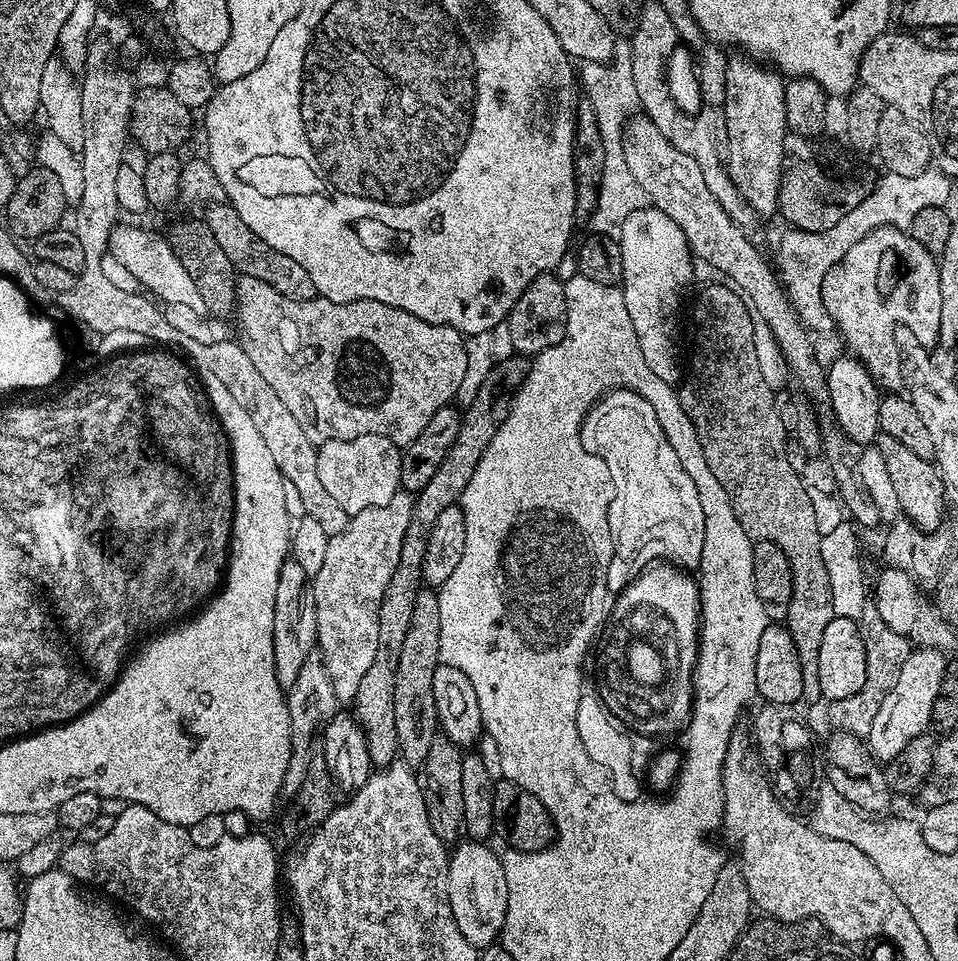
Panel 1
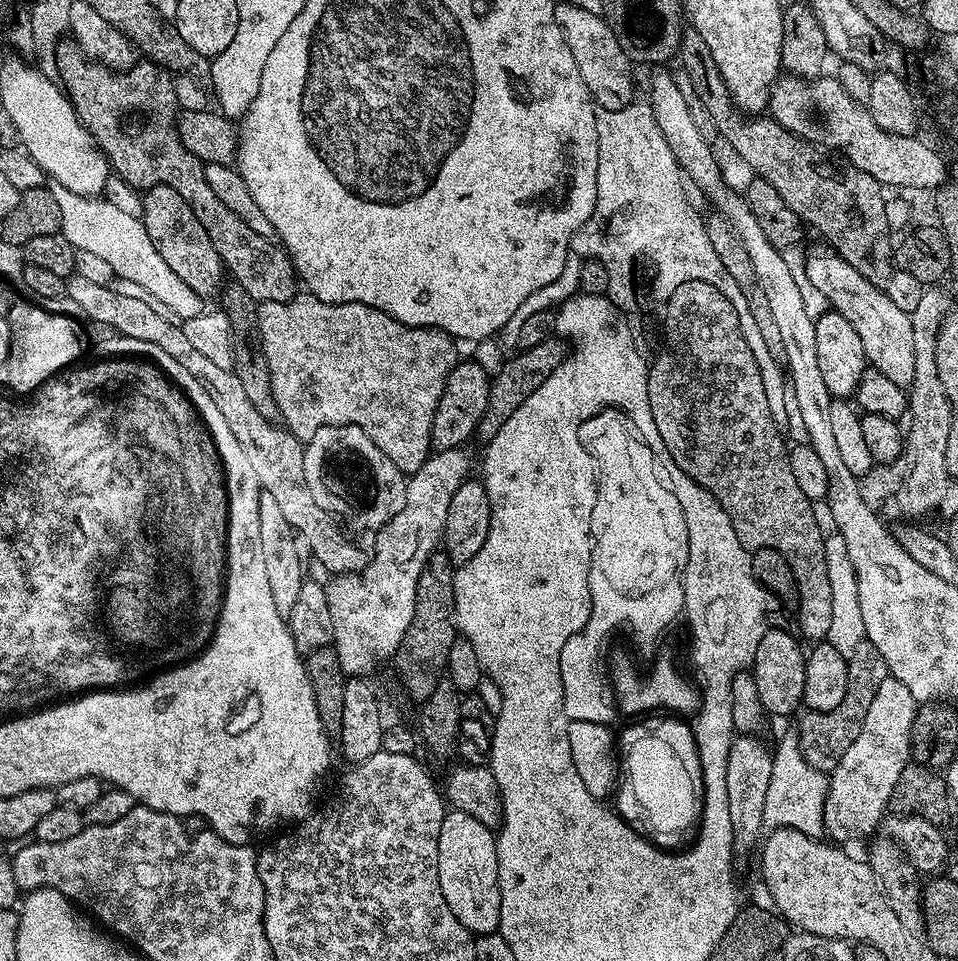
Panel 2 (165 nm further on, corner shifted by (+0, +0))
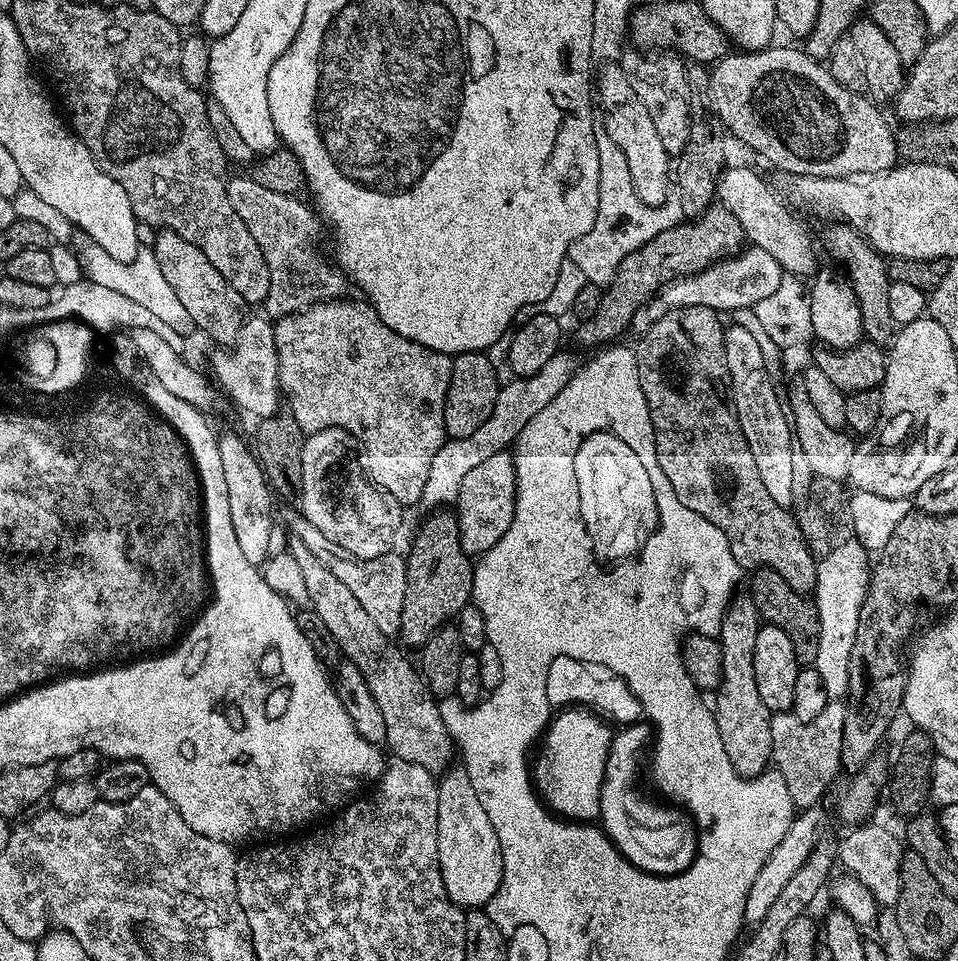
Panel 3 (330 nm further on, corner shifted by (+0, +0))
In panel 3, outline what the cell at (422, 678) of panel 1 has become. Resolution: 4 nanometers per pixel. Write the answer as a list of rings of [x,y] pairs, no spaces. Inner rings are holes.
[[[436,510],[425,516],[428,517],[417,530],[412,549],[406,552],[408,581],[406,598],[402,598],[402,622],[398,633],[399,639],[413,650],[424,645],[440,628],[455,621],[472,598],[474,564],[460,545],[455,515],[448,510]]]

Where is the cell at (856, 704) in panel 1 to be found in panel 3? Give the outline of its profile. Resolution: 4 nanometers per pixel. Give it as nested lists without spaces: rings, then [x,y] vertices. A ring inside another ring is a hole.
[[[828,700],[822,714],[810,722],[802,722],[791,712],[777,712],[770,722],[772,759],[775,771],[786,778],[792,803],[797,809],[812,810],[841,771],[842,744],[848,709],[840,700]]]

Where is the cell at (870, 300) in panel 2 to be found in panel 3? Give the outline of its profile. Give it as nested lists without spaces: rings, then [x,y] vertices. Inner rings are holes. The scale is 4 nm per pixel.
[[[728,166],[719,176],[716,195],[719,203],[728,208],[734,218],[738,218],[744,239],[751,247],[766,250],[766,254],[770,254],[770,258],[774,258],[785,273],[799,278],[811,277],[818,267],[818,261],[808,245],[808,232],[800,225],[801,217],[781,199],[773,185],[772,188],[754,169]]]

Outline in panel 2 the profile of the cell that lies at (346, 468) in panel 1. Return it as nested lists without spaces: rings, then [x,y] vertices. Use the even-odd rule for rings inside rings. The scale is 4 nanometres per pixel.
[[[327,424],[307,440],[304,477],[310,495],[322,510],[352,528],[365,528],[369,534],[384,528],[406,506],[405,472],[398,470],[371,438],[353,424]]]

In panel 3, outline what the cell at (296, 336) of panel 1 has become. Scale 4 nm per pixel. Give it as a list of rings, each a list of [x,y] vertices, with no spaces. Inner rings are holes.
[[[341,298],[338,300],[324,300],[321,304],[315,304],[309,308],[304,308],[300,312],[295,312],[289,316],[279,317],[274,324],[274,346],[278,348],[278,378],[280,379],[280,391],[283,399],[286,401],[287,411],[292,413],[294,422],[306,434],[326,430],[327,428],[344,428],[356,439],[357,445],[361,449],[368,451],[368,456],[372,459],[372,468],[370,464],[370,479],[372,483],[389,492],[397,502],[402,506],[419,505],[422,498],[422,489],[426,486],[426,478],[430,475],[430,462],[434,462],[434,454],[445,442],[444,434],[444,407],[446,406],[446,394],[450,386],[450,374],[452,373],[453,357],[447,352],[430,350],[418,342],[410,342],[410,338],[402,338],[378,314],[367,302],[361,302],[359,299],[348,300]]]

